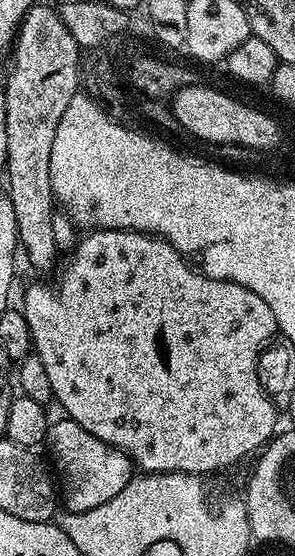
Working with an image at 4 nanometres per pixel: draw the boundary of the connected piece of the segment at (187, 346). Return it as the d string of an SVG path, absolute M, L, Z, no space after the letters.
M90 229L89 234L77 247L73 250L73 255L69 258L69 263L65 267L60 267L61 279L58 280L57 286L44 286L43 283L37 282L34 286L29 286L25 290L25 299L19 302L20 309L25 311L25 319L29 325L29 335L33 338L33 346L35 347L35 354L41 358L44 368L47 370L47 377L50 380L52 397L55 402L58 402L65 411L64 417L79 424L80 427L85 428L91 436L98 437L99 440L105 441L108 446L113 446L119 449L129 457L132 465L142 471L150 474L196 474L198 476L209 476L212 470L223 470L227 466L233 465L239 461L244 454L249 454L253 450L253 442L261 442L265 444L274 437L275 431L278 429L277 417L279 411L273 405L273 400L270 398L265 387L261 385L259 376L257 375L257 359L261 357L261 351L266 349L274 341L275 335L278 333L277 321L275 316L271 316L271 308L267 308L267 304L263 304L263 300L259 300L259 296L255 296L255 292L251 292L247 288L243 288L234 282L224 282L223 280L215 280L208 278L206 274L202 274L200 269L188 266L186 259L181 253L164 238L158 238L156 234L147 234L143 230L94 230Z

